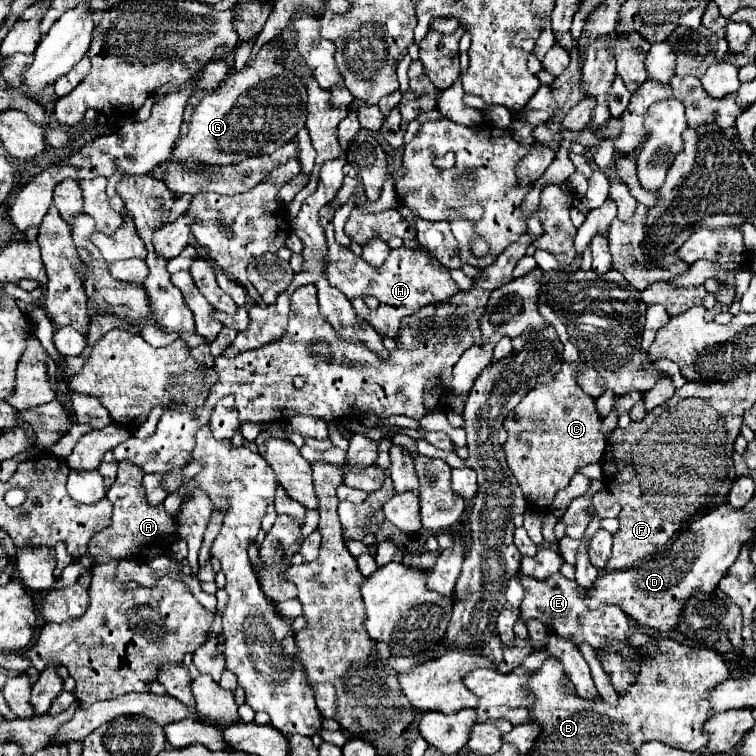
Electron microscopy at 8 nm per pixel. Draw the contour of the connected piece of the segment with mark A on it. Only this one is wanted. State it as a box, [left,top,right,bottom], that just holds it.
[89,462,177,562]

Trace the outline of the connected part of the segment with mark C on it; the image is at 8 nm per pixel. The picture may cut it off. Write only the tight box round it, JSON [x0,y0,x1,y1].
[503,364,605,514]

